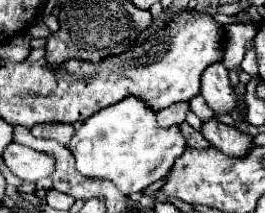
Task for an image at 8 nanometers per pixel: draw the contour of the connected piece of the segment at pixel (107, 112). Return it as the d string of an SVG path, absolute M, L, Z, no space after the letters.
M127 97L91 115L91 119L87 119L75 133L69 149L77 159L79 173L109 179L121 193L131 195L165 179L171 165L185 153L187 143L179 125L161 127L157 123L157 113L145 101L139 97Z

